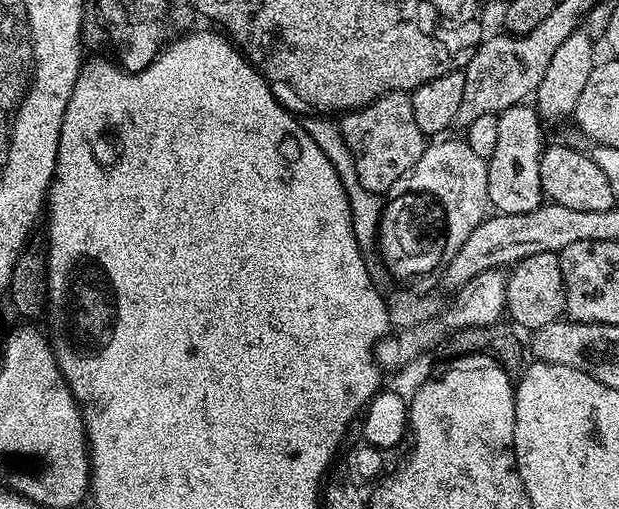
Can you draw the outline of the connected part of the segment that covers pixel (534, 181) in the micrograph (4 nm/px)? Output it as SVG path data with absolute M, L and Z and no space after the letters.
M521 103L498 114L498 143L494 155L486 158L488 163L488 203L497 214L525 213L534 211L545 200L544 188L540 182L540 155L544 152L546 138L539 116L534 115L527 104Z

